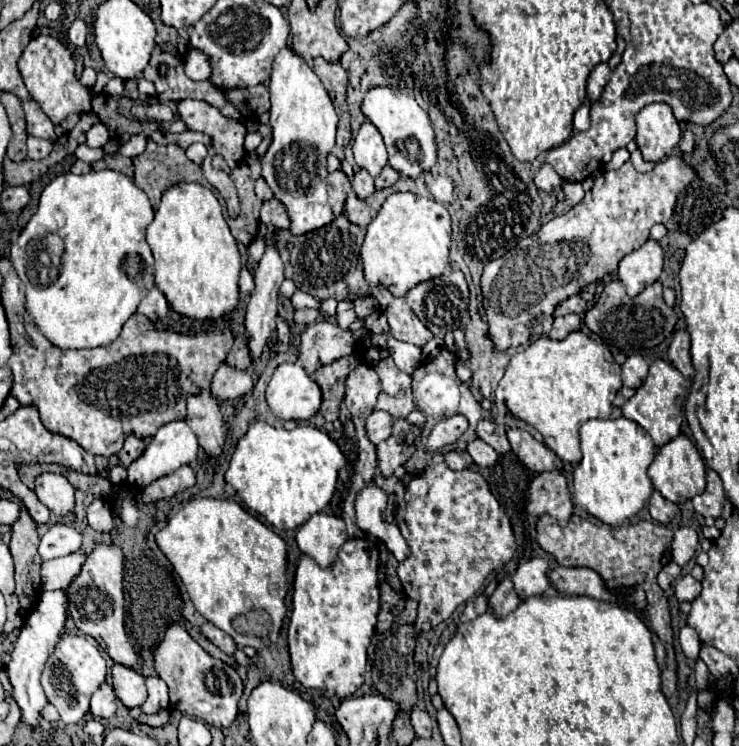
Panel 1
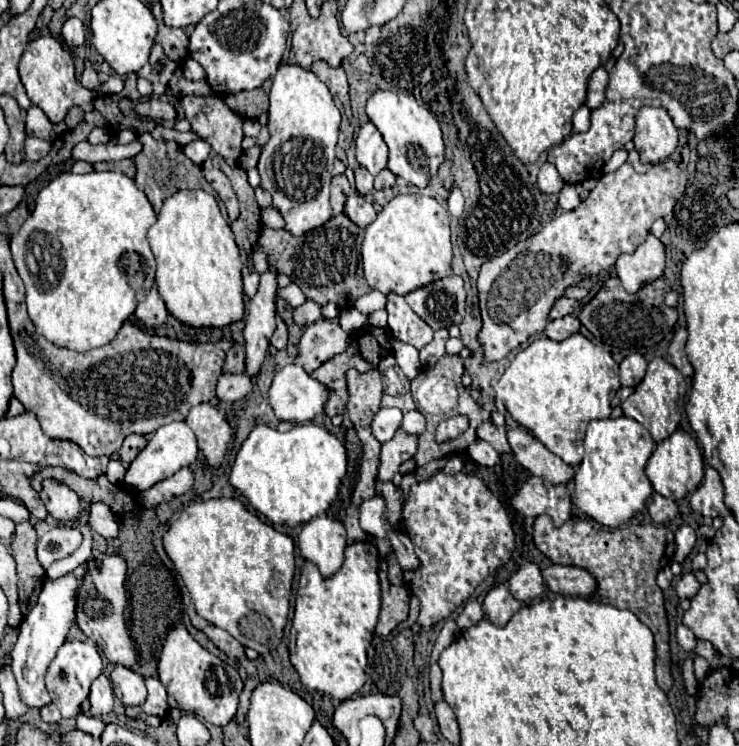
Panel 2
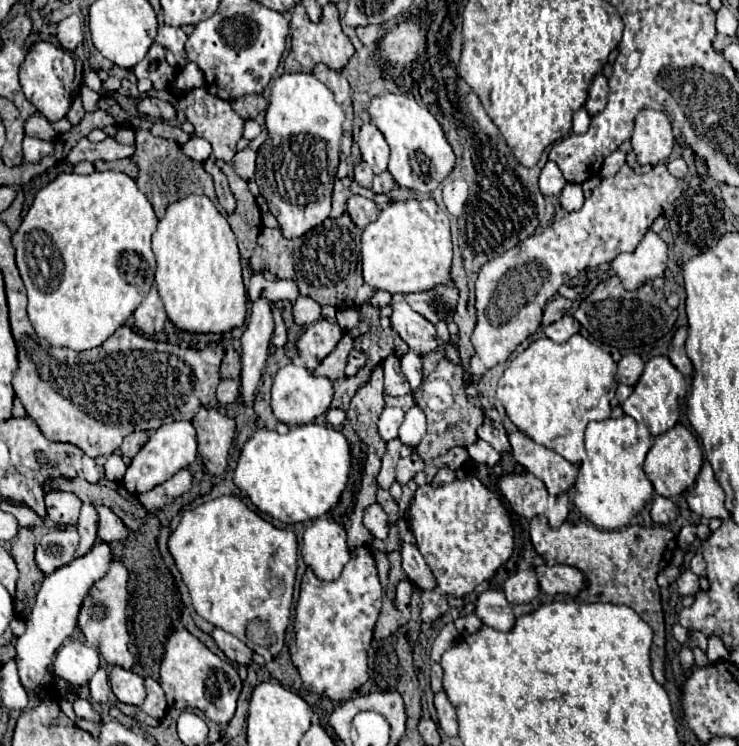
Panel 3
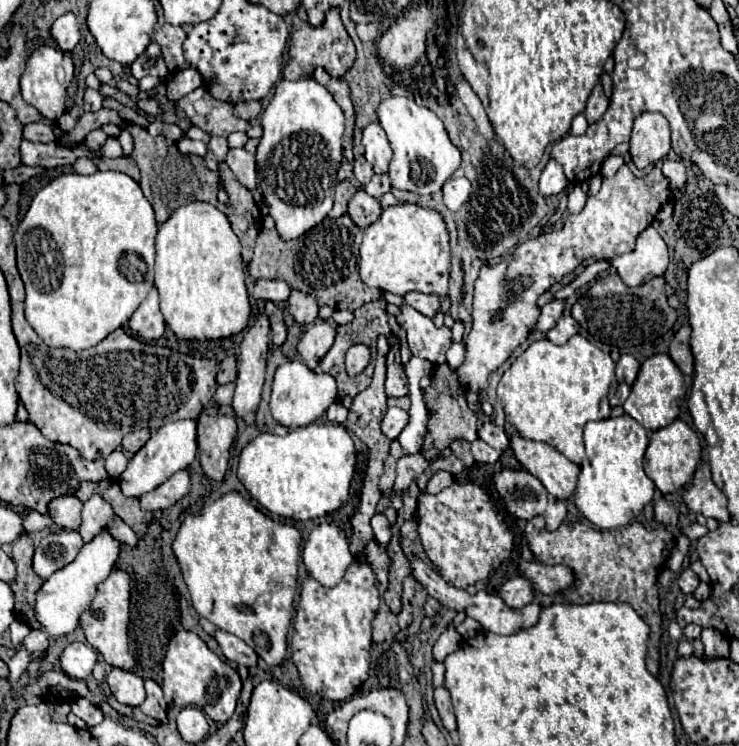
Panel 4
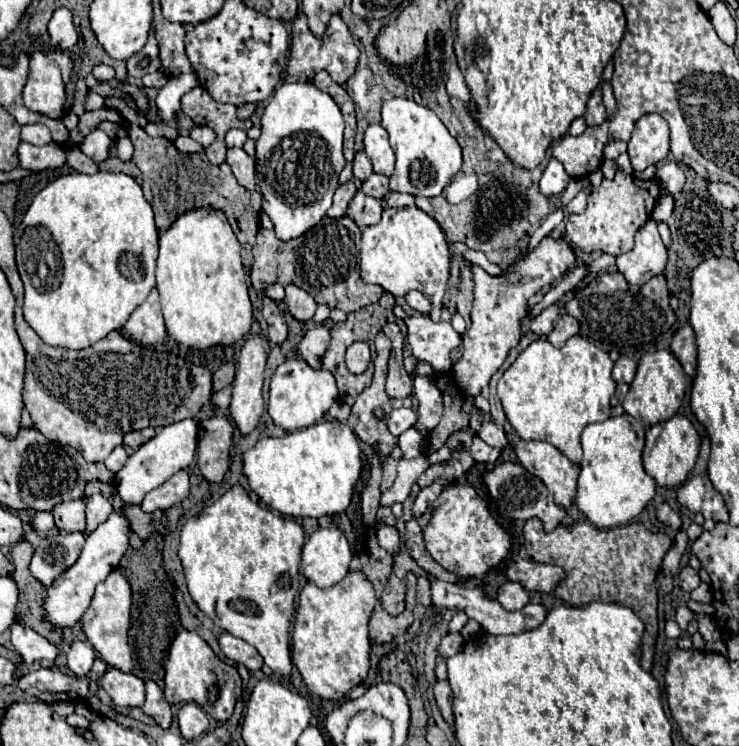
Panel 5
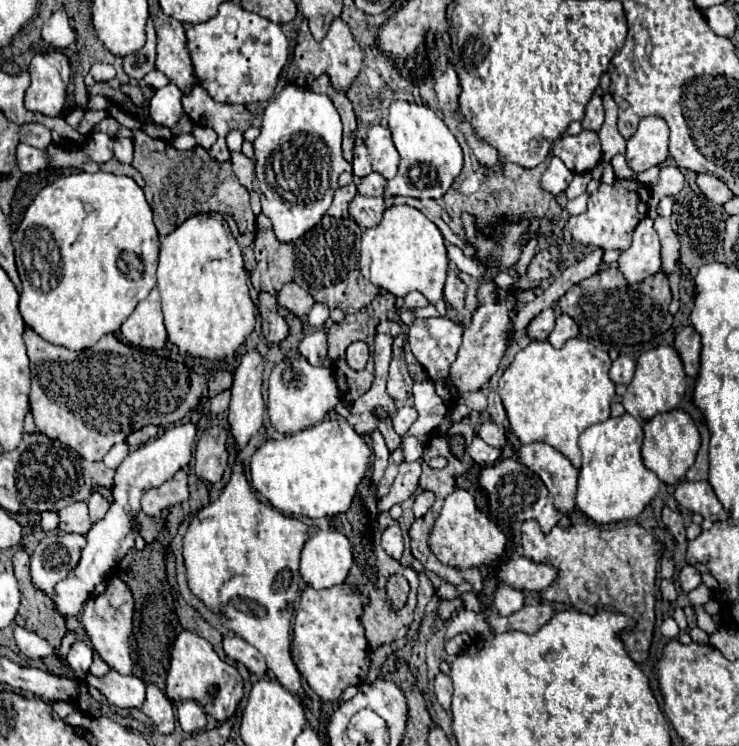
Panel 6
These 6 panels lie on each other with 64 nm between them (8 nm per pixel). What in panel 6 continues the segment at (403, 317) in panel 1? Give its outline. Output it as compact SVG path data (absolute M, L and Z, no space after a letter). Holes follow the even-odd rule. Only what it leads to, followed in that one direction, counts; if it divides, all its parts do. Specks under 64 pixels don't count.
M416 318L408 332L408 344L416 360L434 382L448 378L448 368L456 360L464 326L450 318Z

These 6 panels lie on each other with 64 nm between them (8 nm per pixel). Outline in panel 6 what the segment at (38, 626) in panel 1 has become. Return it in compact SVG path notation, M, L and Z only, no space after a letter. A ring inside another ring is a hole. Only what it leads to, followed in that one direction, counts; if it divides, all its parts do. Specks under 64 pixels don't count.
M182 424L182 426L172 426L160 436L148 440L142 444L138 450L130 452L128 458L116 468L114 476L114 486L112 486L112 504L110 510L102 520L98 520L90 532L86 534L86 548L82 550L80 564L68 574L66 580L56 584L56 594L54 594L54 604L58 612L64 616L76 616L82 608L82 604L90 598L92 590L96 584L100 584L110 572L116 570L120 564L122 556L134 548L134 540L140 534L140 524L136 520L140 512L140 498L146 490L162 486L166 480L170 480L178 470L188 470L188 462L192 458L192 448L194 448L194 424Z

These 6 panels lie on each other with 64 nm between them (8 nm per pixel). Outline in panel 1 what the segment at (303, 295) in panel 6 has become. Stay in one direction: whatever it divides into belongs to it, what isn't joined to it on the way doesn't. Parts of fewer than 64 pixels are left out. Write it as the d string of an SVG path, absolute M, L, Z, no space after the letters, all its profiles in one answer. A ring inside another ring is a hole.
M302 308L302 310L296 310L294 312L294 322L298 326L308 326L312 322L316 322L320 316L320 312L316 308Z

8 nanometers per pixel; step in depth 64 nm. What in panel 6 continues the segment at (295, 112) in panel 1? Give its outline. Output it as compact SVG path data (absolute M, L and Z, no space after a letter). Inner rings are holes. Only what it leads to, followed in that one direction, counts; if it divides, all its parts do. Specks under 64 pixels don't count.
M286 86L264 110L260 136L254 140L254 164L256 164L256 190L262 202L262 214L270 218L276 238L284 244L300 238L304 232L314 228L332 204L332 196L338 190L338 176L350 168L344 160L342 150L342 122L332 104L324 94L316 94L308 88Z

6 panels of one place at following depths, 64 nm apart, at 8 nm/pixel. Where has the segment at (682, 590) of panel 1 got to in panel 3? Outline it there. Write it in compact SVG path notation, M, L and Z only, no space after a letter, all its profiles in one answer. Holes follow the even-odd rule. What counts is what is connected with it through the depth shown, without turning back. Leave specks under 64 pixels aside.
M684 570L682 574L680 574L680 578L678 578L678 592L682 594L682 596L688 596L688 594L696 594L700 590L700 586L698 586L698 576L694 574L694 572L690 572L690 570Z

